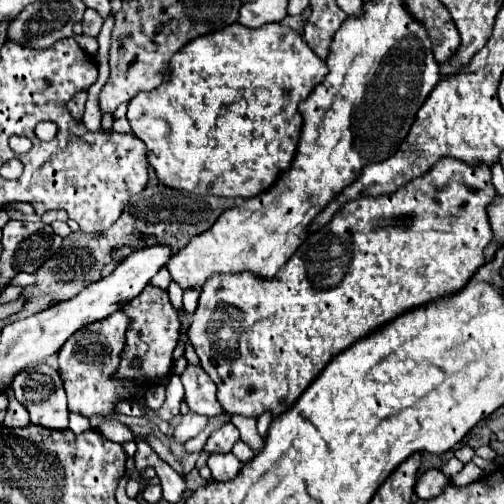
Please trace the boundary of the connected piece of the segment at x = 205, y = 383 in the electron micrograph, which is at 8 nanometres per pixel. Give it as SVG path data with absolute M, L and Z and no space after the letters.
M188 364L180 374L180 380L186 390L184 400L192 412L208 418L222 414L220 404L216 404L216 384L212 384L210 376L200 366Z

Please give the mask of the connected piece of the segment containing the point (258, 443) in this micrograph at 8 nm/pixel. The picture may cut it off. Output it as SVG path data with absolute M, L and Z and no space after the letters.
M232 416L230 420L238 432L240 432L240 440L246 442L254 454L258 454L262 448L264 448L264 440L260 438L258 430L256 430L256 418L248 418L248 416Z

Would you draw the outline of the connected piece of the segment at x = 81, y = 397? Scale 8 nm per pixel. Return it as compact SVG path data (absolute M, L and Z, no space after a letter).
M116 312L108 316L108 320L100 320L100 324L90 324L88 328L80 328L64 348L58 352L58 374L64 382L64 390L68 394L68 410L78 412L86 418L92 416L114 416L116 404L128 398L134 398L136 394L144 392L148 384L132 382L132 380L118 380L114 378L120 354L126 344L126 330L132 320L124 312Z

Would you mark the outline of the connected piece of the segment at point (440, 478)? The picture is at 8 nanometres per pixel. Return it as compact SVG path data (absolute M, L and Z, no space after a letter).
M426 470L416 486L414 486L414 494L420 498L420 500L430 500L434 498L436 494L440 494L440 488L444 488L444 484L448 484L448 476L444 476L440 470Z

